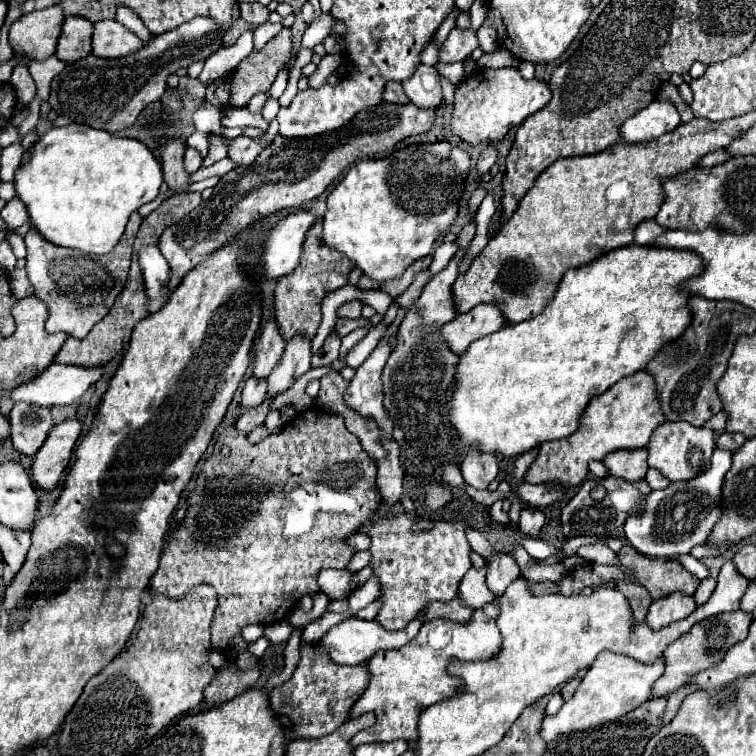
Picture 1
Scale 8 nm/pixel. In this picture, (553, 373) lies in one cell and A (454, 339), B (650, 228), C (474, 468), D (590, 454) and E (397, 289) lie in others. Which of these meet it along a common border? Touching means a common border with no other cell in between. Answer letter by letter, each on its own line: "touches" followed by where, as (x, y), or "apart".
A: touches (480, 338)
B: touches (640, 244)
C: touches (484, 452)
D: touches (587, 405)
E: apart

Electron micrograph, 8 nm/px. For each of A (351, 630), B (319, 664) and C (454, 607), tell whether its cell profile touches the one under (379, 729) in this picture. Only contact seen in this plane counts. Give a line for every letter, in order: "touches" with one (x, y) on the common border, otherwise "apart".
A: touches (396, 648)
B: touches (362, 690)
C: touches (451, 618)

